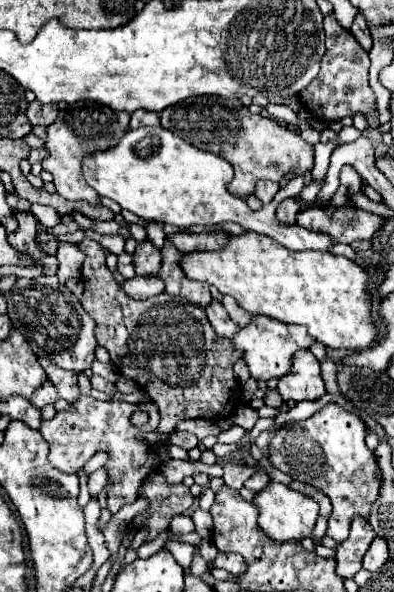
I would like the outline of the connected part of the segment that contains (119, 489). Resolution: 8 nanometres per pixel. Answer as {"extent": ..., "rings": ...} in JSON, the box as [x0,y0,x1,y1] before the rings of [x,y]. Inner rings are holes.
{"extent":[40,396,162,514],"rings":[[[80,396],[74,406],[68,406],[62,412],[56,412],[54,418],[42,420],[40,432],[44,440],[50,444],[50,454],[48,460],[56,470],[62,470],[66,474],[76,474],[96,452],[106,452],[108,462],[104,470],[108,472],[108,484],[106,484],[106,494],[108,494],[108,510],[116,514],[124,504],[132,504],[140,496],[140,486],[142,482],[158,472],[162,468],[162,460],[158,458],[156,450],[148,446],[142,438],[146,434],[142,428],[136,428],[130,424],[130,416],[136,410],[144,410],[150,414],[148,424],[158,424],[160,414],[158,406],[154,402],[146,404],[128,404],[122,400],[110,400],[110,402],[100,402],[94,400],[92,396]]]}

